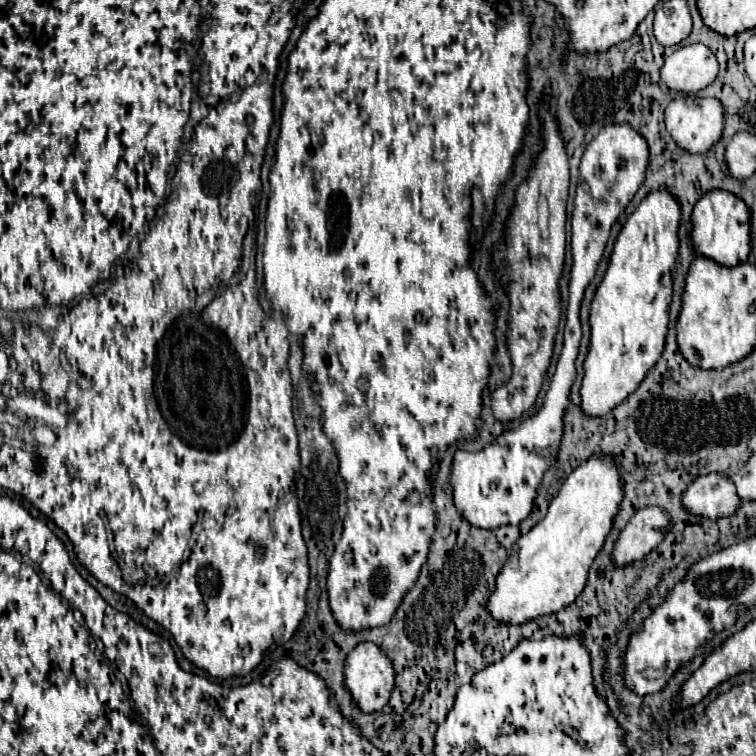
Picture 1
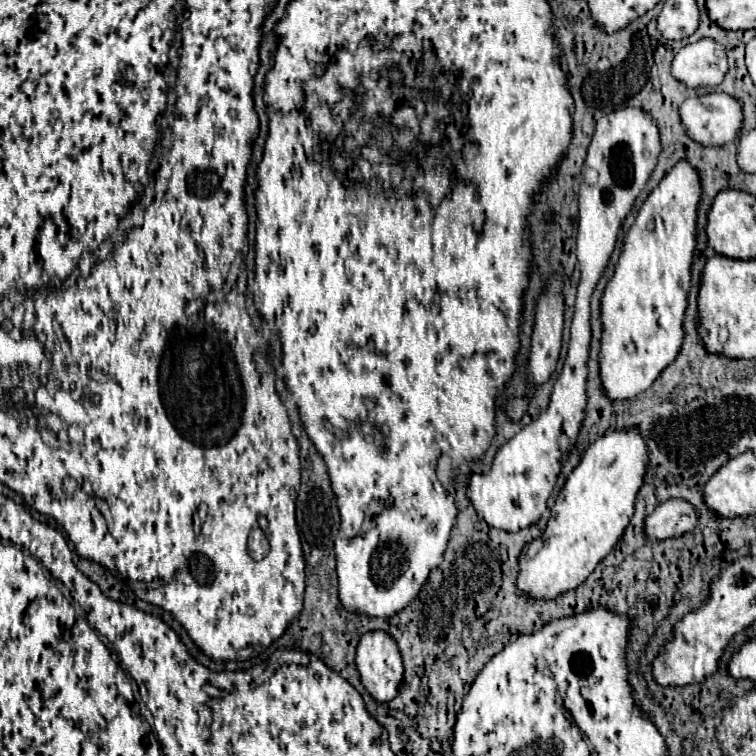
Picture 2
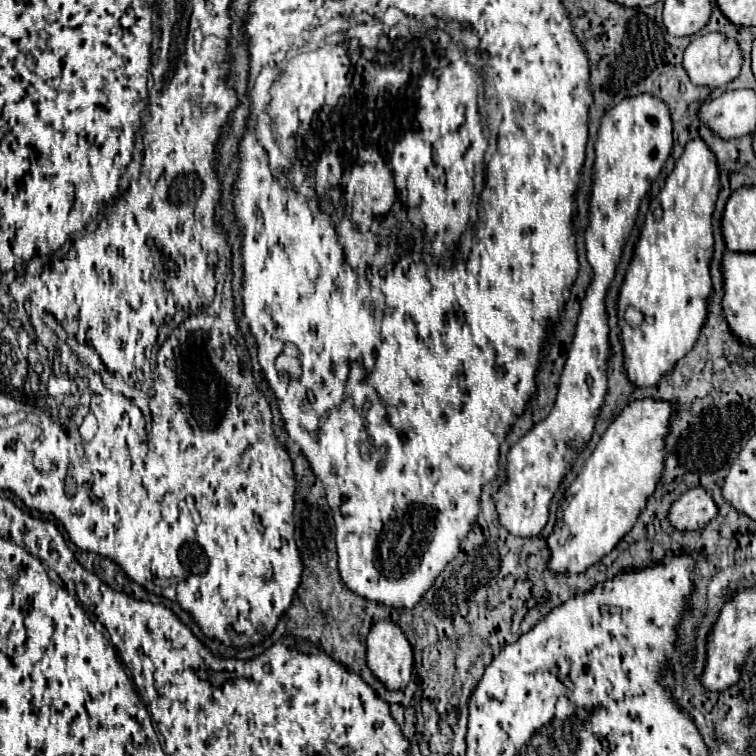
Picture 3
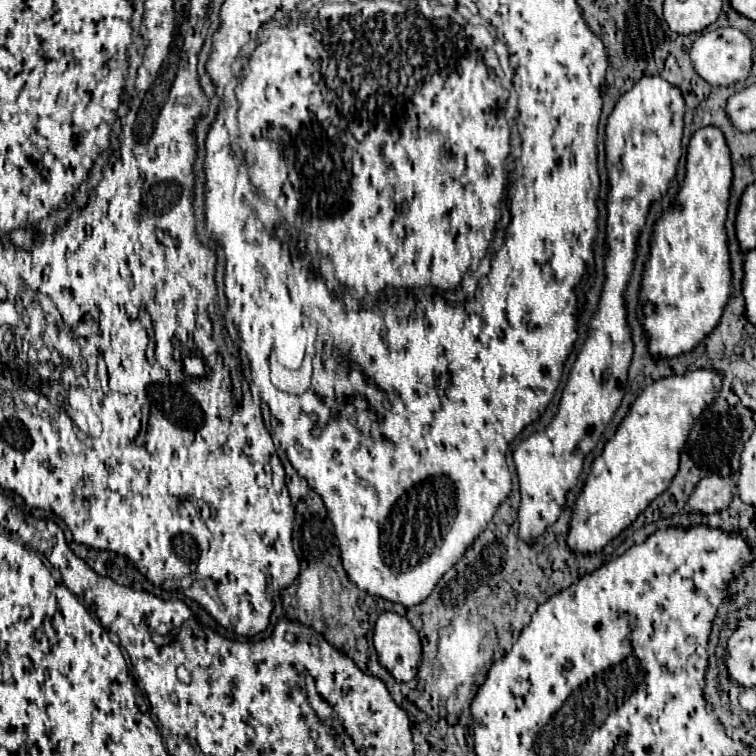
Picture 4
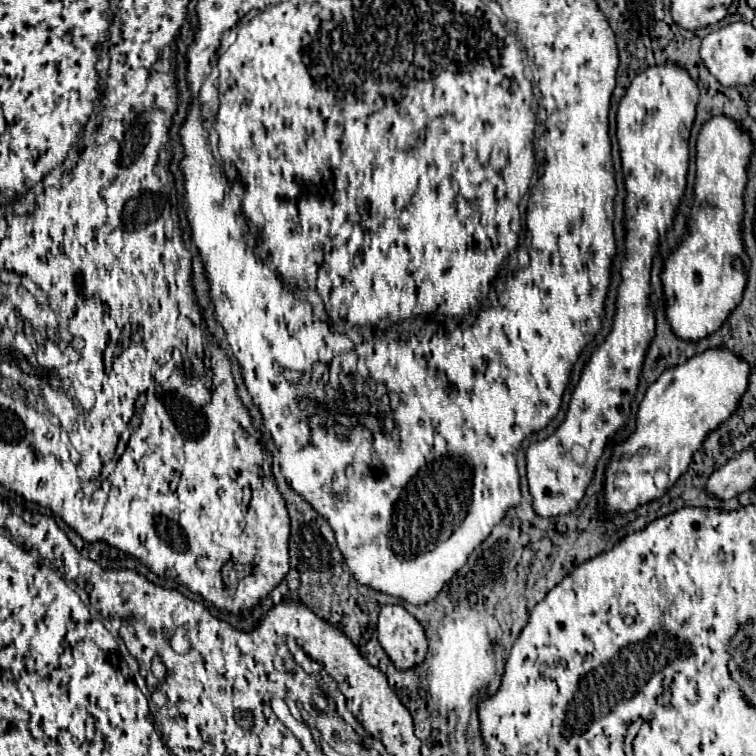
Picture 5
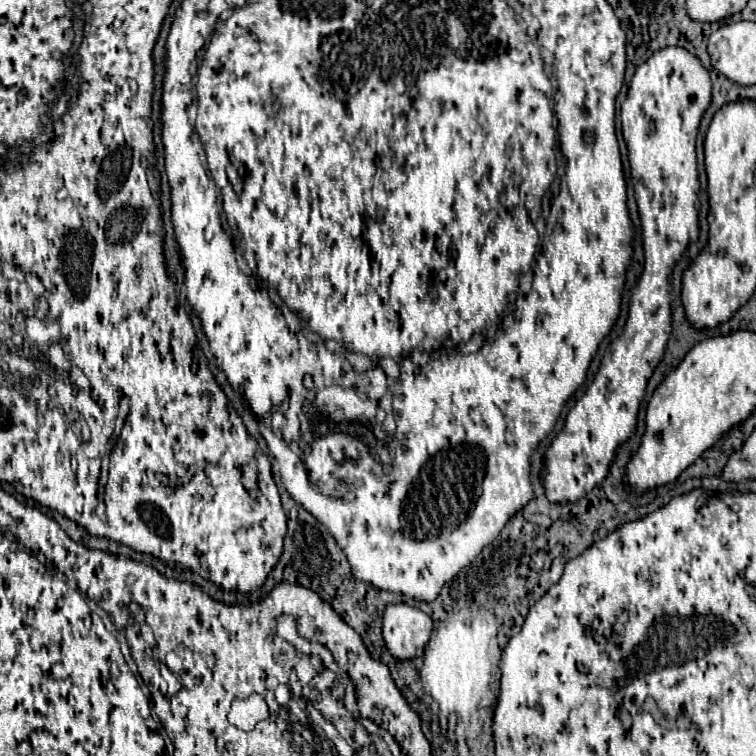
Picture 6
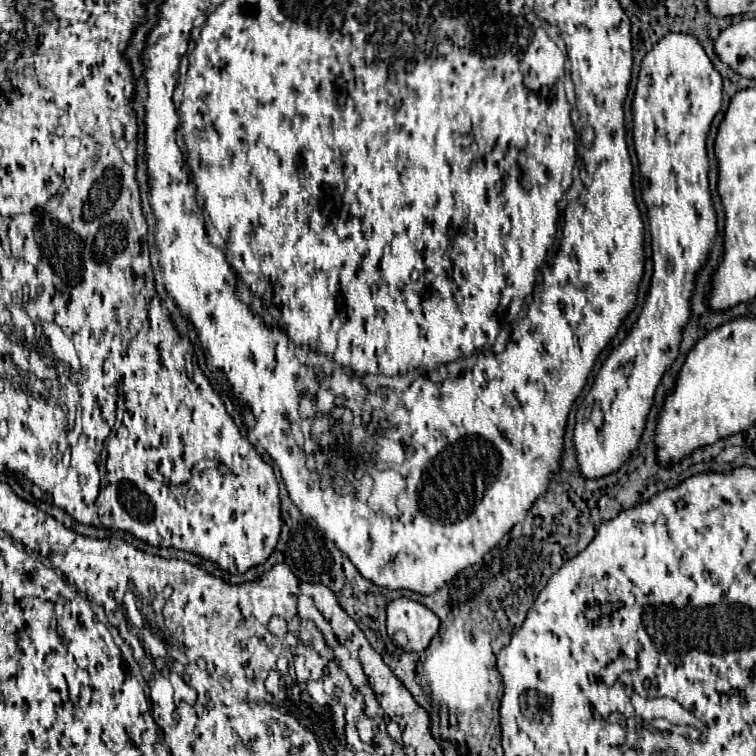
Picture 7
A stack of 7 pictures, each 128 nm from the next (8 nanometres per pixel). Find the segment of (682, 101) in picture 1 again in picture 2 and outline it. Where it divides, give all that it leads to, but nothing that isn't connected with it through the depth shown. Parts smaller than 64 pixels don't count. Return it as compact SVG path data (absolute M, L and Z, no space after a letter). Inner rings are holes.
M716 92L684 100L684 104L680 104L680 120L690 140L696 140L702 146L724 146L736 140L736 134L742 126L742 108L736 98Z

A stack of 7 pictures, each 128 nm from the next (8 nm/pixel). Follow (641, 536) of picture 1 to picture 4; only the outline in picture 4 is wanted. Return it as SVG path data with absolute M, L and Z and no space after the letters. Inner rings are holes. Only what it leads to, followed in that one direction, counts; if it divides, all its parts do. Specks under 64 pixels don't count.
M708 476L700 480L688 498L688 514L716 514L730 504L730 498L736 490L734 478Z

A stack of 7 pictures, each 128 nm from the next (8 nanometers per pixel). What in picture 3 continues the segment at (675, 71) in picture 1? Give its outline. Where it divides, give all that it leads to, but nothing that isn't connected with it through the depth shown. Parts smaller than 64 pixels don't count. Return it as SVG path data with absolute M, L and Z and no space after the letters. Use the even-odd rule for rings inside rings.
M710 32L694 38L684 50L684 70L696 86L726 86L740 74L742 54L732 38Z

